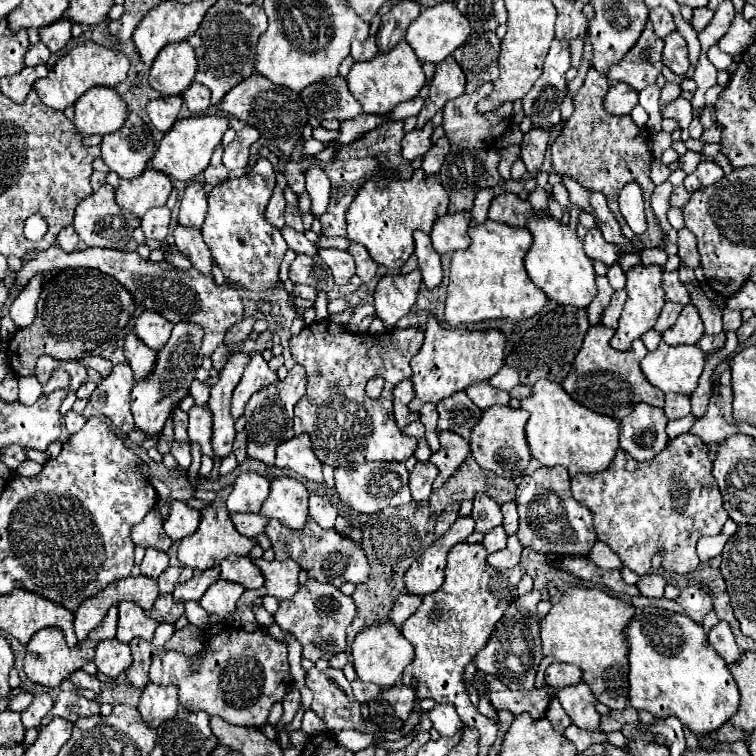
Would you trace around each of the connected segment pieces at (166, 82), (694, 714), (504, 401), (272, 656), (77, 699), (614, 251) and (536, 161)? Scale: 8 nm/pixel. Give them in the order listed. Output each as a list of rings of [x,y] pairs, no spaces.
[[[186,41],[168,43],[154,59],[148,75],[148,83],[160,95],[184,93],[194,81],[196,57]]]
[[[644,607],[636,609],[624,637],[630,661],[628,699],[634,709],[646,709],[654,717],[674,715],[696,735],[718,729],[738,711],[738,687],[724,659],[706,641],[706,633],[696,621],[674,611]]]
[[[488,381],[474,383],[472,387],[466,389],[466,393],[480,409],[486,409],[486,407],[492,407],[492,405],[508,405],[508,401],[510,401],[510,395],[506,391],[494,389]]]
[[[222,629],[216,635],[208,636],[205,643],[204,649],[200,651],[200,665],[198,665],[198,669],[194,671],[192,669],[192,657],[186,657],[186,655],[180,655],[180,653],[176,653],[176,651],[162,651],[160,655],[156,655],[156,659],[152,659],[152,665],[150,665],[150,681],[152,683],[158,683],[158,685],[176,685],[178,689],[180,689],[180,703],[188,709],[188,711],[198,711],[198,709],[204,709],[204,711],[208,711],[208,715],[218,715],[218,717],[222,717],[224,721],[228,721],[228,723],[232,723],[232,725],[246,725],[246,727],[262,727],[264,723],[266,723],[266,719],[268,719],[268,713],[270,713],[270,707],[276,703],[276,701],[282,701],[282,697],[284,697],[284,693],[286,693],[286,689],[290,687],[290,667],[288,667],[288,647],[286,647],[286,643],[282,643],[282,641],[276,641],[268,631],[264,631],[264,629],[258,629],[258,631],[252,631],[252,633],[248,633],[248,631],[244,631],[244,629]]]
[[[60,691],[52,711],[48,713],[46,719],[41,721],[38,730],[40,731],[40,728],[44,727],[48,721],[52,721],[54,717],[62,717],[62,719],[68,719],[70,723],[76,723],[80,717],[90,717],[98,713],[100,713],[100,703],[88,701],[74,691]]]
[[[590,229],[584,237],[584,251],[590,259],[600,259],[604,261],[608,267],[612,263],[616,263],[618,259],[618,253],[626,251],[626,247],[616,247],[616,245],[610,245],[604,241],[602,233],[598,229]]]
[[[530,129],[522,141],[522,161],[526,163],[528,173],[536,173],[544,161],[544,153],[548,147],[550,133],[544,129]]]

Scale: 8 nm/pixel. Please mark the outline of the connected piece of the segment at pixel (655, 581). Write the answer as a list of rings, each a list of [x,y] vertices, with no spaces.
[[[658,573],[642,575],[640,581],[636,583],[636,587],[640,589],[640,593],[646,595],[646,597],[664,597],[664,585],[666,585],[666,581]]]

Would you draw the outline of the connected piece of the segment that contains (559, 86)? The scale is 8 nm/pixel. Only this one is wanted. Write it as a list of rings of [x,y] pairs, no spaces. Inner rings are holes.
[[[554,39],[544,61],[544,73],[522,99],[524,113],[534,127],[548,129],[560,123],[560,103],[566,95],[566,71],[570,63],[570,43]]]

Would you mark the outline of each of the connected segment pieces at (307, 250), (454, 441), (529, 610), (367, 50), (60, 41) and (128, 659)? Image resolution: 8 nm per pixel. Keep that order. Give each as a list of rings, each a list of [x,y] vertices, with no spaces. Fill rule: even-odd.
[[[284,227],[280,233],[284,235],[284,241],[288,243],[288,247],[290,247],[292,251],[304,253],[304,255],[316,255],[316,251],[318,251],[316,245],[310,243],[310,241],[304,237],[304,233],[294,231],[292,227]]]
[[[452,431],[440,433],[440,449],[432,453],[430,461],[438,467],[438,477],[434,479],[434,489],[440,489],[444,481],[460,467],[460,463],[470,455],[470,445],[466,439],[460,439],[460,435]]]
[[[532,589],[530,593],[518,597],[492,633],[488,645],[476,655],[474,663],[478,671],[486,675],[496,675],[510,689],[534,689],[534,677],[538,665],[542,661],[542,645],[540,645],[540,623],[536,617],[536,603],[540,601],[540,593]]]
[[[368,37],[364,43],[356,41],[352,43],[352,51],[350,51],[350,57],[358,63],[358,61],[370,61],[378,55],[378,47],[376,47],[376,39],[374,37]]]
[[[58,19],[56,23],[50,23],[48,27],[40,27],[40,41],[52,51],[58,53],[66,41],[70,39],[70,21],[68,19]]]
[[[118,639],[100,641],[94,651],[94,663],[98,671],[102,671],[108,677],[118,677],[130,663],[132,663],[132,651],[128,643],[120,643]]]

